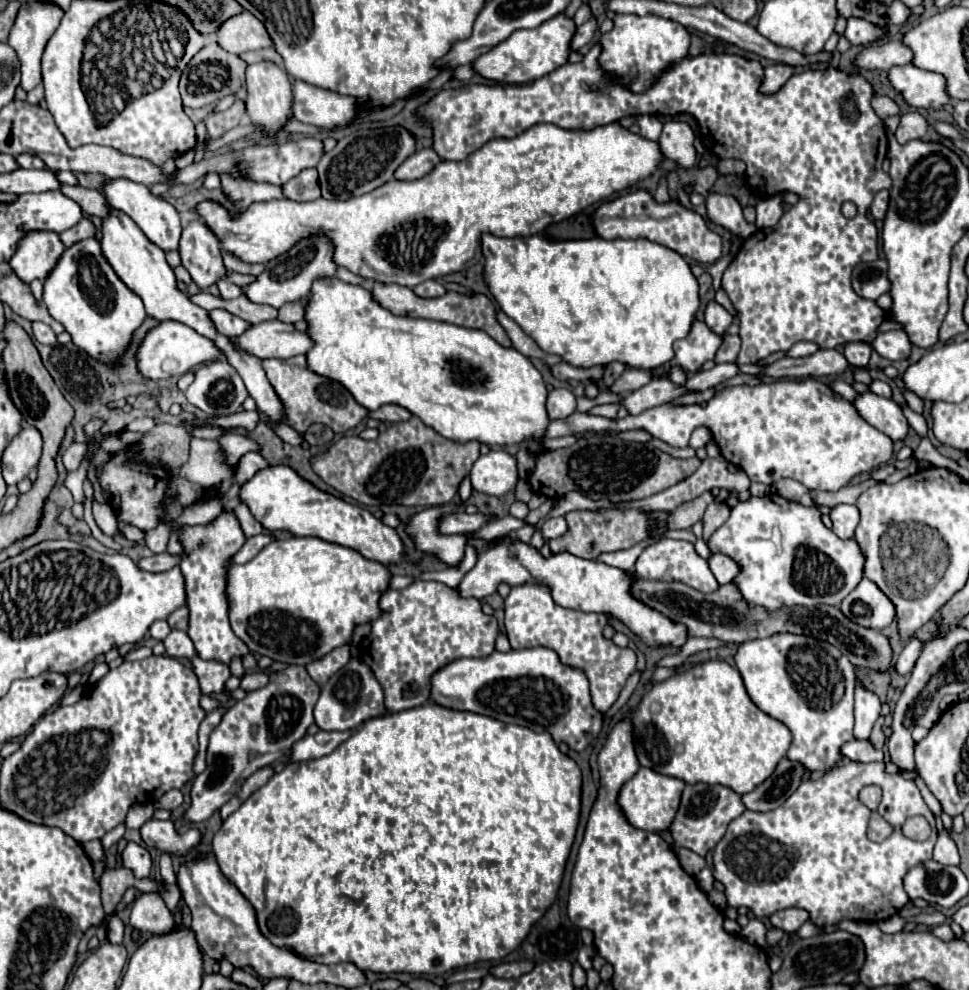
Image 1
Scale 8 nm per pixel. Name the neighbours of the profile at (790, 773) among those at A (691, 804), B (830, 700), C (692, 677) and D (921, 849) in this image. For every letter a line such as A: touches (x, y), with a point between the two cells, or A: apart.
A: touches (742, 802)
B: touches (799, 762)
C: touches (765, 779)
D: touches (779, 805)

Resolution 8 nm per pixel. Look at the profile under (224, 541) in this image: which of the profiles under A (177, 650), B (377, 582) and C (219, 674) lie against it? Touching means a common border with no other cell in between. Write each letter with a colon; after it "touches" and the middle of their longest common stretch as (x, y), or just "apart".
A: touches (192, 642)
B: touches (229, 611)
C: touches (212, 659)

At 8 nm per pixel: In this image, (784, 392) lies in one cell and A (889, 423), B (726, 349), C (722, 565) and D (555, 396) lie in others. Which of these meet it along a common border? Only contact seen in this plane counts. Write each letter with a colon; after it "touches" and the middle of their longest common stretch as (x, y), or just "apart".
A: touches (870, 423)
B: apart
C: apart
D: touches (563, 417)

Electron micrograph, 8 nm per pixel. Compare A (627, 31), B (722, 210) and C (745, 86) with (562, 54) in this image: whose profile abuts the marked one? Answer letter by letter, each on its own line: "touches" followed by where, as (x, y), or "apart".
A: apart
B: apart
C: touches (535, 79)

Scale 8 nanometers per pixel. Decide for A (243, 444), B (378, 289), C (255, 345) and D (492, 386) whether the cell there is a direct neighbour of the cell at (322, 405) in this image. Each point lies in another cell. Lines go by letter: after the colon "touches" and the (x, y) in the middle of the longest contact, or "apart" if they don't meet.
A: apart
B: apart
C: touches (282, 358)
D: touches (336, 381)

